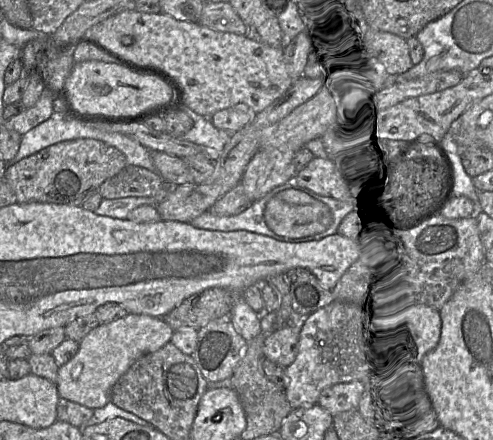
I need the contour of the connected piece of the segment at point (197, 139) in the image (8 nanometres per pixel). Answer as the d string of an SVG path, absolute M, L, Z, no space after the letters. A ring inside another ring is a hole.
M195 116L193 127L184 134L183 139L197 144L212 153L220 153L232 134L215 127L209 117Z

